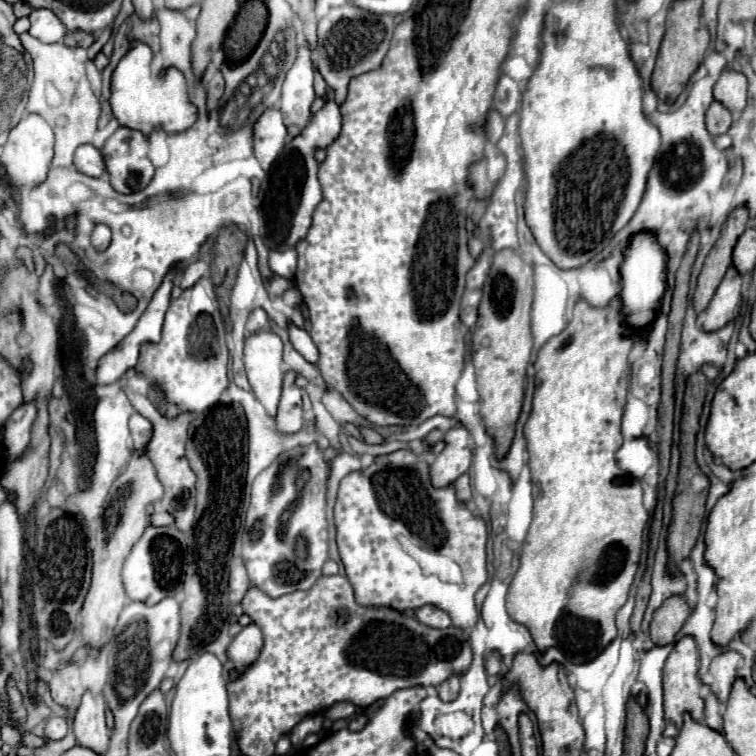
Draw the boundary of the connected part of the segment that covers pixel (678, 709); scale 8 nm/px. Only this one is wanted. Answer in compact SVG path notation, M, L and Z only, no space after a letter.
M683 637L675 643L671 655L665 661L663 667L663 689L665 689L665 723L675 723L677 727L683 725L683 715L689 713L695 721L703 721L705 715L705 703L699 695L701 681L697 677L699 669L699 651L691 637Z

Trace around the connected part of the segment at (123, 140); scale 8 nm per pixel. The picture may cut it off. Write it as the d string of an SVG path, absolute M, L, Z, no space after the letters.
M119 127L101 153L115 191L137 193L151 183L155 167L147 157L147 139L143 133Z

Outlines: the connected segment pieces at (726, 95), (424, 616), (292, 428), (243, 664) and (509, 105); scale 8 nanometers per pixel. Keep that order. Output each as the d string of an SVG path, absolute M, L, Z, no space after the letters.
M725 69L713 89L713 97L731 113L741 113L747 107L747 79L743 73Z
M425 605L425 607L417 609L415 615L417 615L419 621L423 621L423 625L431 625L431 627L437 627L437 629L447 629L447 627L453 625L451 617L445 611L441 611L437 607L431 607L431 605Z
M287 371L283 379L283 395L277 411L277 429L283 433L297 433L303 429L303 411L301 411L301 387L297 385L297 373Z
M249 623L227 647L227 657L229 661L233 661L237 673L243 673L259 657L261 647L263 647L261 629L255 623Z
M501 75L497 89L495 89L495 109L503 113L503 117L513 115L519 109L521 103L521 87L517 81L513 81L509 75Z

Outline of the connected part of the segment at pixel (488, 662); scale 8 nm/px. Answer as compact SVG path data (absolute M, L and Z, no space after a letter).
M497 651L489 653L487 659L485 659L485 669L487 669L487 673L489 673L489 675L499 675L499 673L501 673L501 667L503 667L503 661L501 661L499 653L497 653Z

